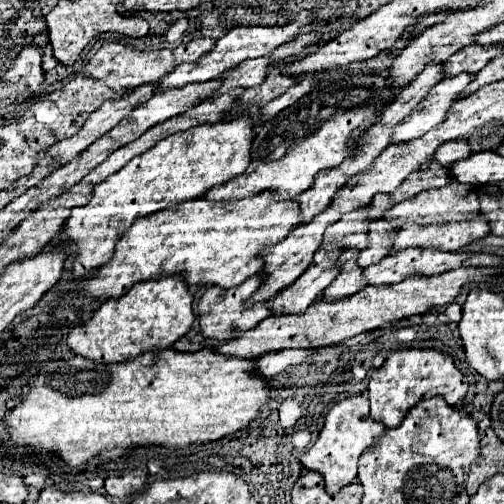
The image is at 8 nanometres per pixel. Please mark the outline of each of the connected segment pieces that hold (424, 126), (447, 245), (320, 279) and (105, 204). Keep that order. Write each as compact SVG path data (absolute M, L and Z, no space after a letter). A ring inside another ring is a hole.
M462 73L462 75L454 75L454 77L442 79L442 83L438 83L426 95L426 99L422 103L418 103L418 107L402 123L398 123L398 127L394 129L392 143L400 143L400 141L410 141L410 139L422 137L432 127L442 123L442 119L446 119L452 103L460 97L460 93L468 87L468 83L474 81L474 77L476 75Z
M482 213L472 219L472 221L458 221L458 223L442 223L442 225L430 225L430 227L422 227L422 225L412 225L412 223L406 223L400 227L396 239L394 239L394 249L392 253L396 251L402 251L402 249L408 249L408 247L436 247L440 251L458 251L460 247L464 245L470 245L472 241L476 239L482 239L490 235L490 223L486 223L486 219L482 219Z
M320 247L314 255L314 263L290 285L284 287L274 299L266 301L266 307L272 309L272 313L302 313L308 309L308 305L322 295L322 291L334 281L340 267L336 259L330 259L326 255L326 249Z
M246 117L198 125L162 139L154 149L134 157L116 175L94 187L90 201L82 207L74 207L60 231L64 237L70 237L64 245L76 251L72 275L80 279L86 273L94 273L100 265L106 265L114 255L116 243L132 227L134 219L188 199L198 199L210 187L242 175L250 163L252 137L252 123ZM136 169L142 169L142 173L136 173Z

